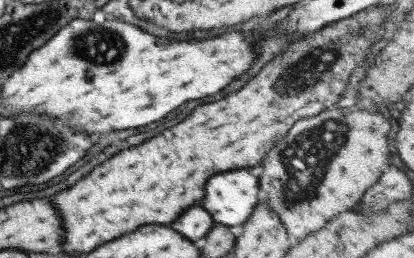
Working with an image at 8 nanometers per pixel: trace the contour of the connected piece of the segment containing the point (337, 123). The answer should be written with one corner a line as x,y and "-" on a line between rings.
336,107
326,108
320,111
316,116
300,119
296,121
286,133
286,136
278,141
270,151
266,152
266,155
260,159
260,166
262,166
262,172
258,176
258,200
266,202
266,206
278,216
278,220
282,222
282,226
286,228
286,232
291,241
300,240
304,238
308,233
316,232
319,228
322,228
332,216
339,215
340,212
352,210
360,197
364,194
364,191
368,189
368,186
372,186
380,176
382,172
382,166
386,164
386,156
388,156
388,146
386,146
386,132
390,130
390,124
384,116
380,114
370,114
368,109
359,110
357,108
340,109

